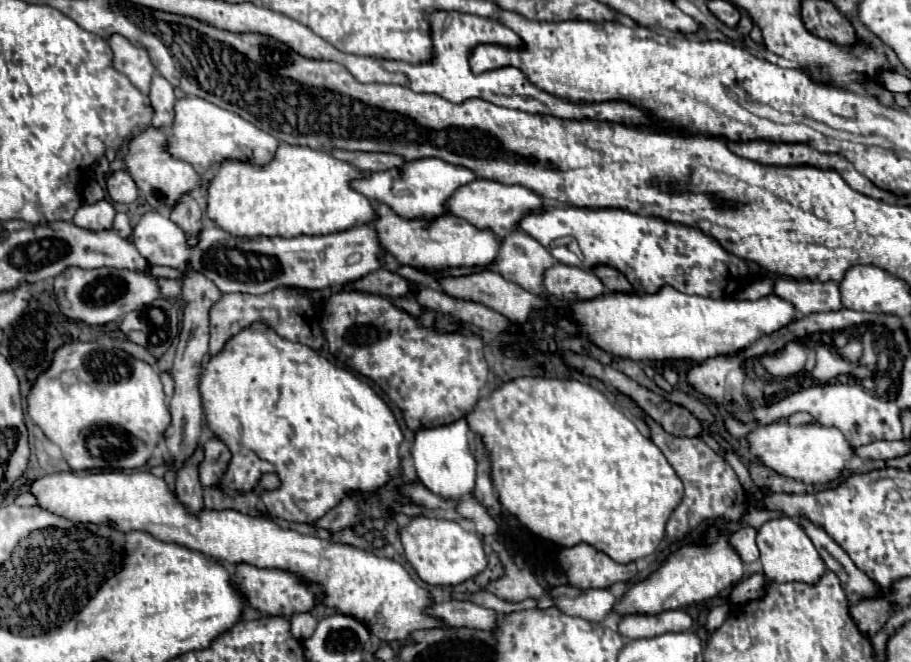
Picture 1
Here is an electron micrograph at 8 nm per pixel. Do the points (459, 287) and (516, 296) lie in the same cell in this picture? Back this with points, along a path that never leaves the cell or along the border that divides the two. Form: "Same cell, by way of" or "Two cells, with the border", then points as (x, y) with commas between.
Same cell, by way of (498, 301), (514, 297)

